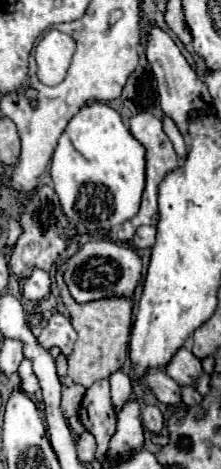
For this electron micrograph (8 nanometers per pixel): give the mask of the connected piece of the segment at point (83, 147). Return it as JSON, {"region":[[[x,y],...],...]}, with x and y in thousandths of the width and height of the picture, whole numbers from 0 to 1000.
{"region":[[[416,217],[308,260],[235,333],[226,375],[290,456],[398,490],[498,490],[633,448],[661,388],[652,311],[579,281],[552,247],[480,217]]]}

